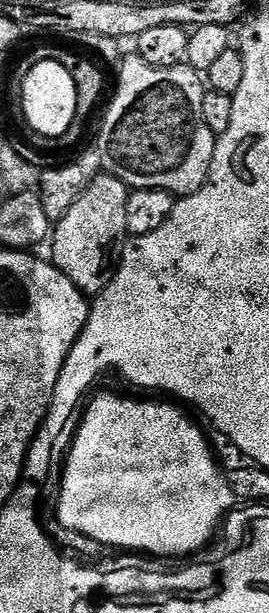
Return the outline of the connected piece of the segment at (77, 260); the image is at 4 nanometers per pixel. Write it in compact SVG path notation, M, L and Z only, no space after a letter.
M100 173L96 180L89 182L85 186L84 192L80 194L80 199L72 206L70 213L62 217L60 222L55 224L54 230L50 235L52 243L52 255L50 262L56 266L83 295L95 297L104 290L110 278L110 267L108 271L108 250L121 242L120 235L126 232L126 201L130 194L130 189L122 181L118 181L113 175Z

